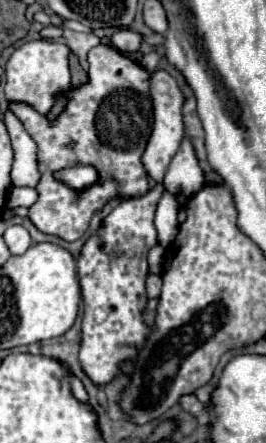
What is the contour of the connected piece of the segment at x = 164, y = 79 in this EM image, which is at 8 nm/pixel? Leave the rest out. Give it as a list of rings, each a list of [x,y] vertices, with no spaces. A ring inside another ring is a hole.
[[[157,71],[157,73],[153,73],[153,81],[151,81],[151,99],[153,99],[153,131],[151,131],[151,137],[149,137],[145,153],[143,153],[143,165],[145,165],[147,173],[157,183],[161,183],[173,155],[177,153],[177,149],[185,137],[183,115],[181,115],[183,95],[181,95],[175,79],[167,71]]]

